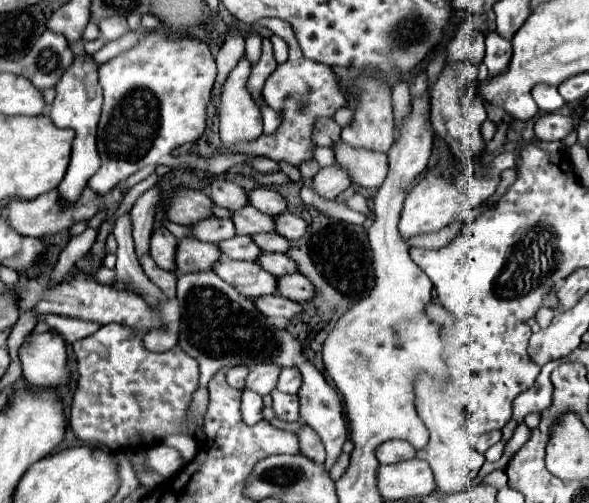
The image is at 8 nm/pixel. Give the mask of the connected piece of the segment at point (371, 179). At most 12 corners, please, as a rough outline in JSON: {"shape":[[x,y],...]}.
{"shape":[[333,144],[337,164],[353,184],[379,188],[389,170],[387,154]]}

